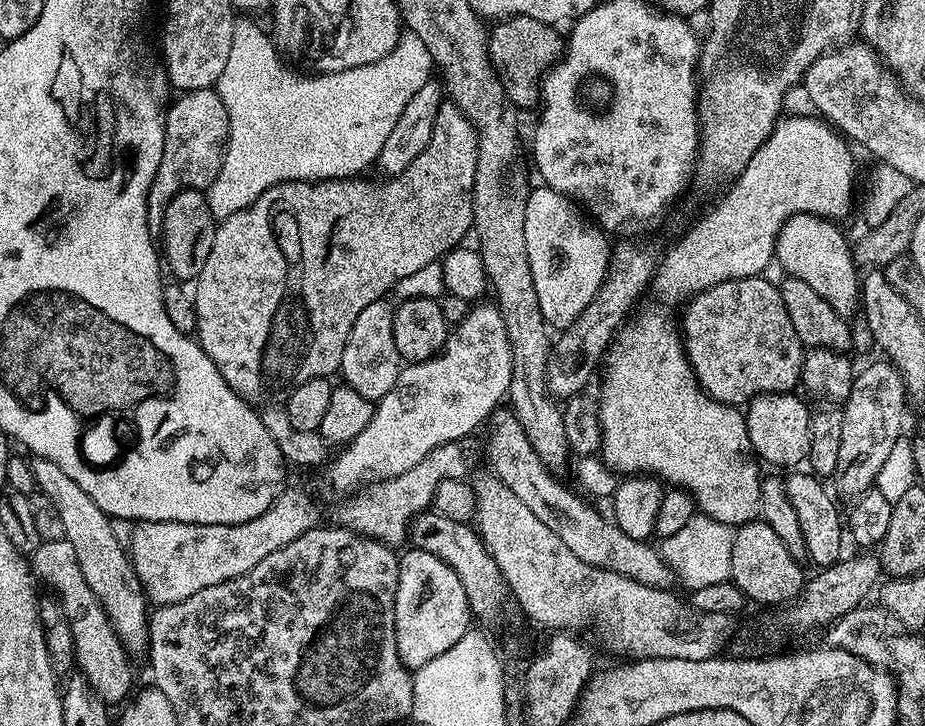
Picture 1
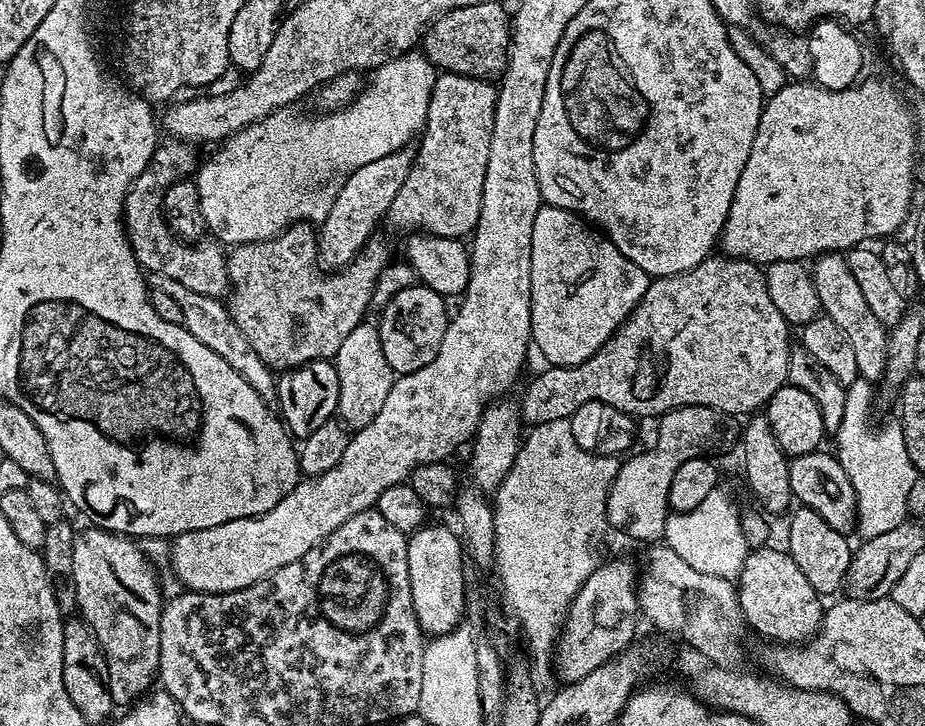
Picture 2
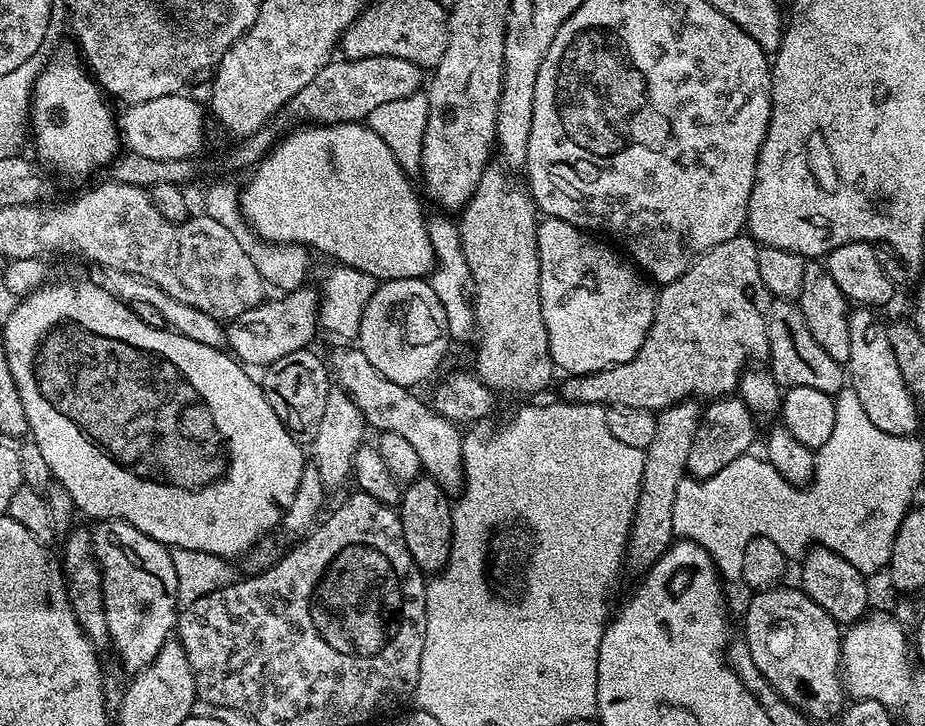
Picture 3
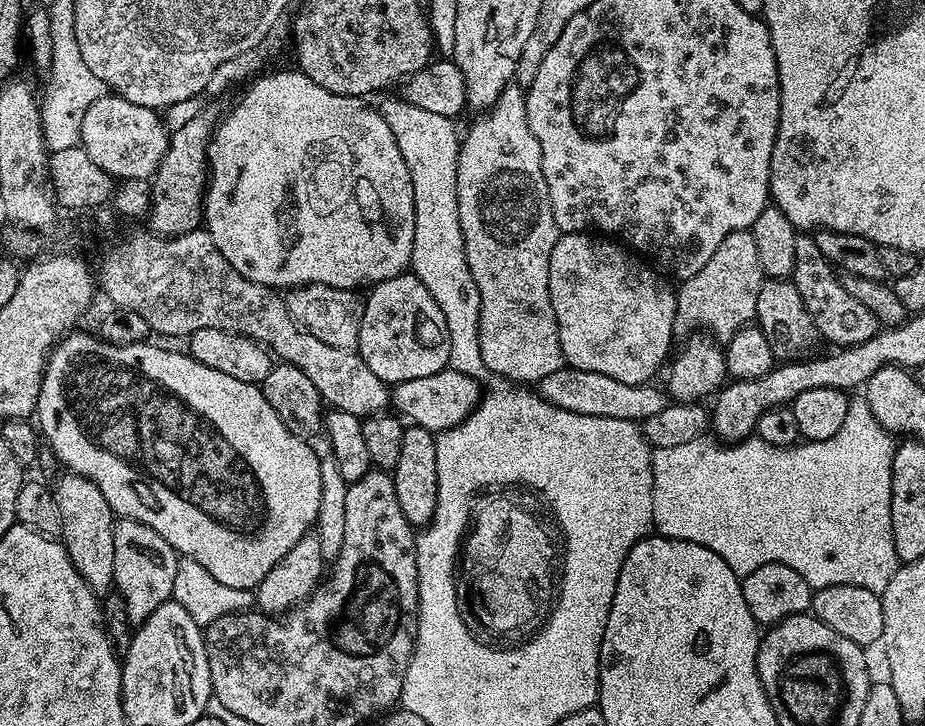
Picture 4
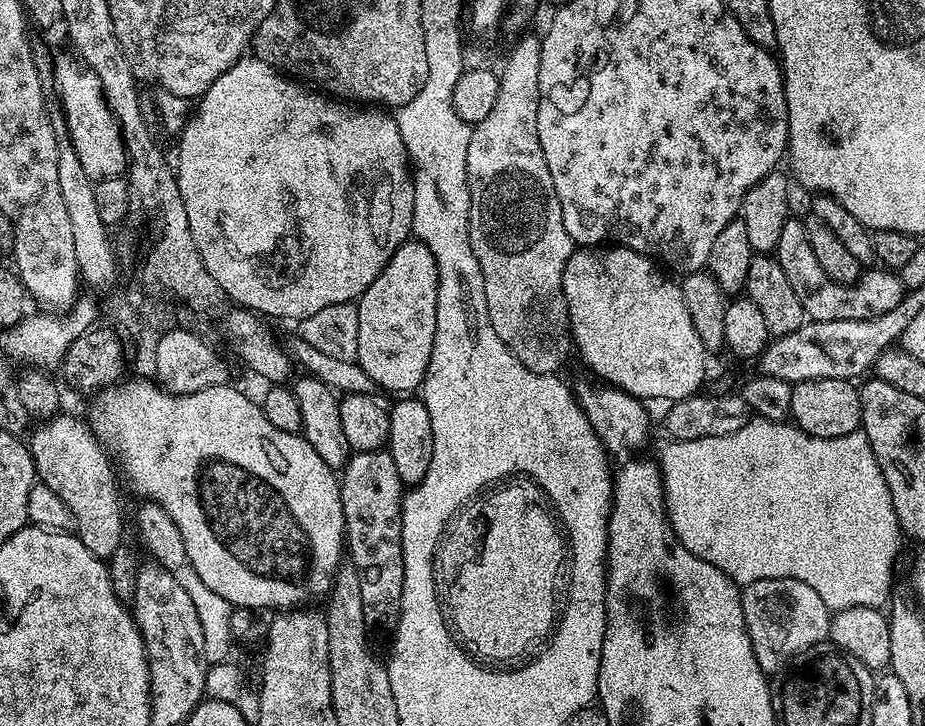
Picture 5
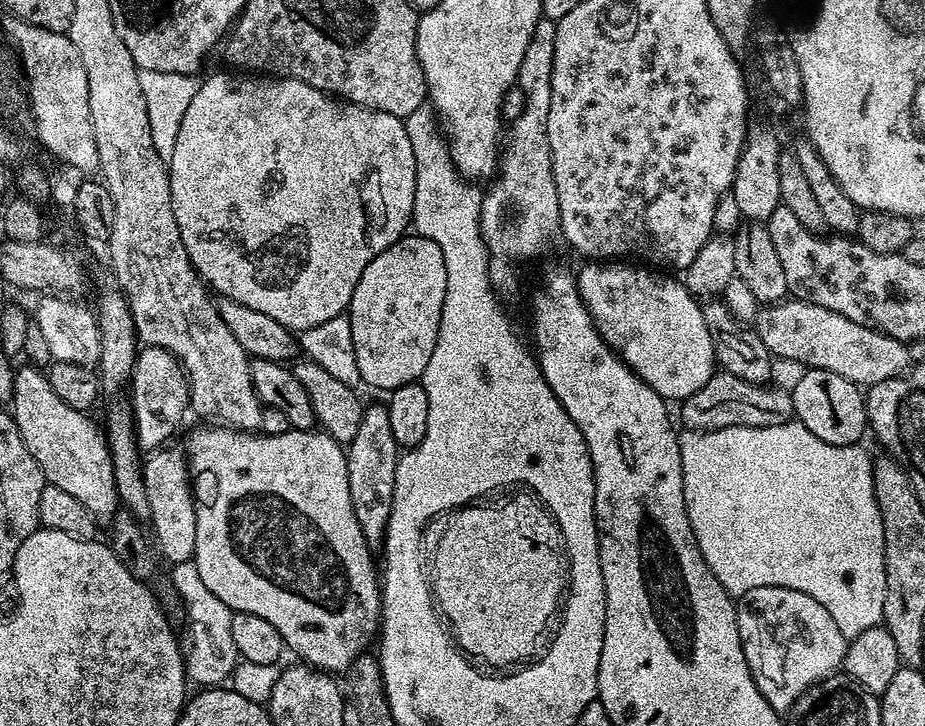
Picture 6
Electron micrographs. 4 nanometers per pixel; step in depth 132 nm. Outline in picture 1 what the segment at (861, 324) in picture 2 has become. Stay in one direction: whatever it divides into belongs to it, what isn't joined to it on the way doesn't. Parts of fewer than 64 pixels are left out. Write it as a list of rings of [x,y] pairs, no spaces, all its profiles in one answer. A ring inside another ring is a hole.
[[[803,212],[797,216],[792,216],[784,225],[776,239],[776,255],[775,263],[781,264],[785,268],[788,276],[798,278],[802,282],[806,282],[806,286],[810,286],[810,290],[814,290],[814,294],[818,294],[818,298],[826,298],[826,302],[830,302],[830,306],[834,308],[836,313],[845,318],[852,318],[857,315],[860,303],[860,281],[861,277],[856,276],[856,268],[858,262],[854,257],[854,248],[844,237],[844,232],[840,229],[839,223],[823,220],[820,216],[811,216]]]

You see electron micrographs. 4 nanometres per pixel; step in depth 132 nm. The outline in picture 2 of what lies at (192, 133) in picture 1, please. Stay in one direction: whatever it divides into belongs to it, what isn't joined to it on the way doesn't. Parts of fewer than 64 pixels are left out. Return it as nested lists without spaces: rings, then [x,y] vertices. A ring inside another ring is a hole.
[[[164,138],[157,143],[154,154],[152,155],[151,162],[146,166],[146,170],[142,170],[142,174],[138,174],[138,178],[134,178],[134,182],[130,186],[130,190],[126,194],[124,199],[124,230],[128,234],[128,241],[132,247],[132,253],[136,255],[136,260],[141,266],[141,269],[145,273],[151,274],[152,276],[165,276],[166,278],[174,278],[174,282],[182,282],[182,286],[186,286],[186,290],[194,290],[194,294],[204,294],[206,296],[214,296],[217,298],[223,297],[225,293],[229,291],[230,285],[228,283],[228,262],[226,259],[225,249],[220,248],[196,248],[200,246],[193,246],[191,243],[185,242],[180,239],[179,236],[175,236],[174,233],[168,229],[168,224],[164,221],[164,195],[166,190],[171,184],[176,184],[179,180],[187,180],[195,173],[198,167],[198,159],[196,160],[196,152],[191,143],[186,140],[178,140],[175,138]]]

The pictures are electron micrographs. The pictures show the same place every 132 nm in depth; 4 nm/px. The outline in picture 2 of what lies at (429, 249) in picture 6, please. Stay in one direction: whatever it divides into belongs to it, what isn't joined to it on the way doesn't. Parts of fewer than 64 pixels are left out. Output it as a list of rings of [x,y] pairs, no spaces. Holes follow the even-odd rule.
[[[423,286],[407,288],[402,290],[402,294],[394,294],[394,298],[383,305],[381,312],[384,313],[378,319],[378,327],[382,354],[386,354],[386,362],[390,362],[393,373],[422,370],[426,362],[434,362],[434,354],[438,354],[438,346],[442,346],[450,319],[445,297]]]

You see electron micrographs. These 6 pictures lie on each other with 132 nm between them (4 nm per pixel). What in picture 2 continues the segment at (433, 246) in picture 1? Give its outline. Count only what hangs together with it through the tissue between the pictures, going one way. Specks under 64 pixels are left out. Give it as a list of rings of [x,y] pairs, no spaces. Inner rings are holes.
[[[456,72],[437,75],[432,93],[428,117],[414,152],[412,169],[402,182],[402,190],[388,208],[387,219],[396,228],[423,230],[430,236],[467,237],[476,231],[478,214],[482,206],[482,186],[486,182],[486,161],[490,158],[490,134],[494,130],[496,109],[495,83],[478,76],[460,76]],[[304,222],[293,223],[291,226],[285,227],[288,229],[281,236],[272,236],[269,240],[256,240],[253,244],[240,244],[233,252],[229,251],[226,256],[228,262],[228,283],[230,285],[230,291],[226,296],[226,307],[232,313],[238,330],[242,330],[242,334],[246,334],[246,338],[250,338],[250,346],[254,346],[254,350],[258,350],[258,358],[262,358],[262,362],[266,362],[269,368],[273,370],[297,368],[306,362],[332,360],[336,357],[338,346],[342,346],[342,341],[349,336],[350,330],[354,330],[354,326],[358,326],[365,319],[364,311],[370,308],[372,304],[372,291],[376,285],[376,280],[382,274],[384,267],[390,263],[387,246],[379,238],[373,238],[365,244],[364,249],[346,267],[338,272],[325,274],[316,266],[316,232],[307,227],[311,228]]]

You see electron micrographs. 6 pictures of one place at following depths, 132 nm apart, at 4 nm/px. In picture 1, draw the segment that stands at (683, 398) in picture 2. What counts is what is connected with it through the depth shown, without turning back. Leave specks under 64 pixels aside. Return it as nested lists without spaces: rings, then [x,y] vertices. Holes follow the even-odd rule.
[[[759,275],[722,282],[718,286],[710,286],[705,292],[699,292],[683,305],[684,352],[688,355],[696,380],[711,400],[744,406],[755,396],[788,394],[793,391],[792,387],[800,384],[806,349],[794,330],[794,322],[790,322],[790,314],[786,314],[779,287],[764,279],[768,278]],[[463,443],[443,444],[418,466],[413,466],[411,470],[406,470],[406,474],[398,474],[389,480],[377,480],[369,483],[367,486],[359,489],[355,494],[349,495],[336,508],[335,523],[342,528],[348,528],[356,532],[359,536],[367,536],[370,540],[380,540],[383,544],[397,546],[409,539],[410,525],[420,512],[426,512],[431,509],[432,499],[442,486],[442,482],[447,480],[462,480],[469,474],[468,456],[464,453]]]

